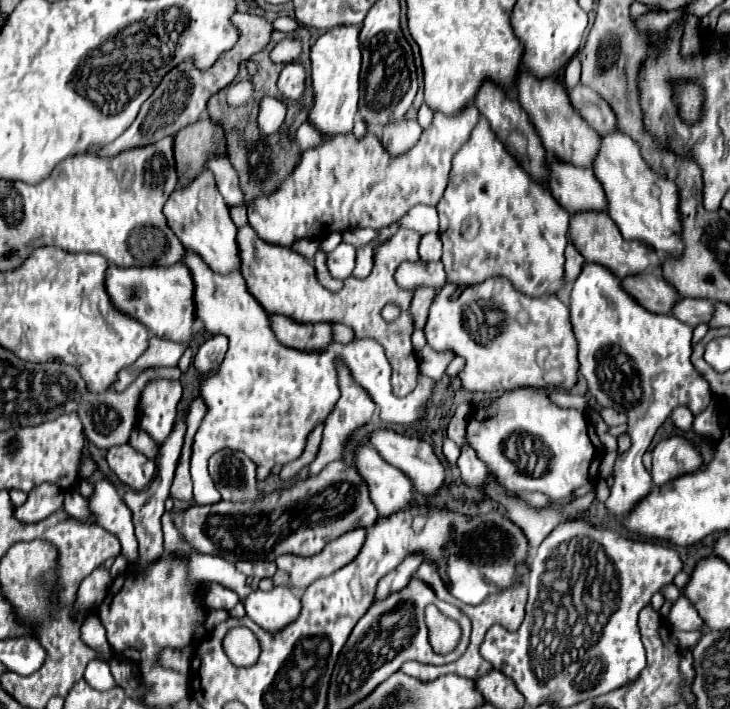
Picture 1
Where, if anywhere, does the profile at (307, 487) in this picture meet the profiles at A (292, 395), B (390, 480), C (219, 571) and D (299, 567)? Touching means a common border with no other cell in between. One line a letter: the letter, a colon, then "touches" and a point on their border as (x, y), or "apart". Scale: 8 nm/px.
A: touches (207, 504)
B: touches (368, 490)
C: touches (214, 555)
D: touches (323, 546)

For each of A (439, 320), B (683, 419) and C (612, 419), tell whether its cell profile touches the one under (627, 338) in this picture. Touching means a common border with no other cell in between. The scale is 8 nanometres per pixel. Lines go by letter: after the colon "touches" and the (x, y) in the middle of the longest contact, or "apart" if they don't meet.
A: touches (575, 337)
B: touches (683, 405)
C: touches (617, 410)

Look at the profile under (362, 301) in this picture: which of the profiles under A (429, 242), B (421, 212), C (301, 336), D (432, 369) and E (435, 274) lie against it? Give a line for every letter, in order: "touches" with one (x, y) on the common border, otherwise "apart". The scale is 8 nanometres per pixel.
A: touches (418, 247)
B: touches (411, 229)
C: touches (299, 321)
D: touches (418, 362)
E: touches (395, 278)

